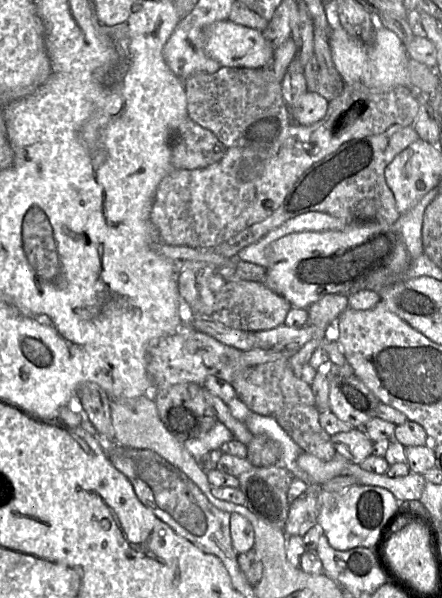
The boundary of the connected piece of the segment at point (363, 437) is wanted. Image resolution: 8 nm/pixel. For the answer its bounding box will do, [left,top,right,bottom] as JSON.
[331,428,373,464]

